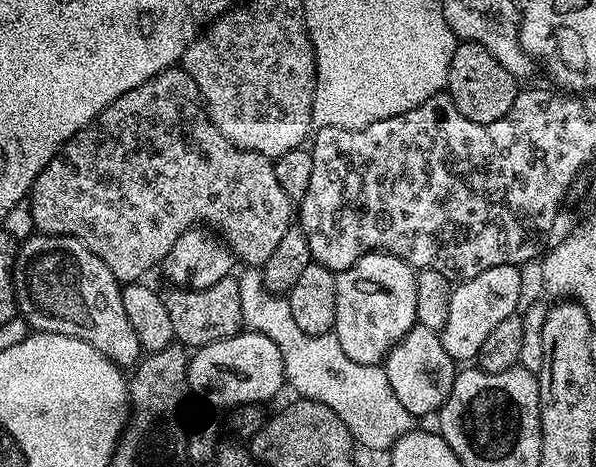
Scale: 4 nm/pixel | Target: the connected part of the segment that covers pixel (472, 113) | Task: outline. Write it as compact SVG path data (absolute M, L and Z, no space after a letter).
M459 41L453 51L453 59L449 63L447 72L447 88L445 90L448 97L453 99L457 111L465 115L473 123L488 125L497 119L501 119L513 107L515 96L521 91L520 82L481 43L472 41Z

